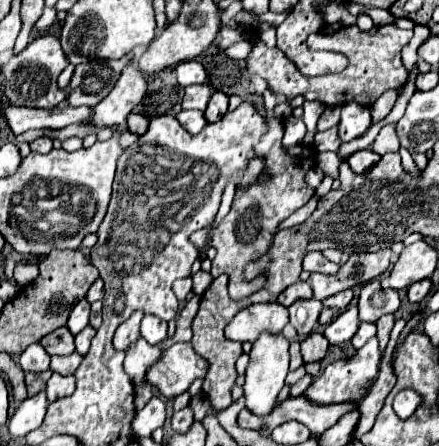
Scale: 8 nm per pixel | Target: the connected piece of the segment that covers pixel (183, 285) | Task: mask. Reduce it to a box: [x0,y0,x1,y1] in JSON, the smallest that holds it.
[172,277,192,303]

